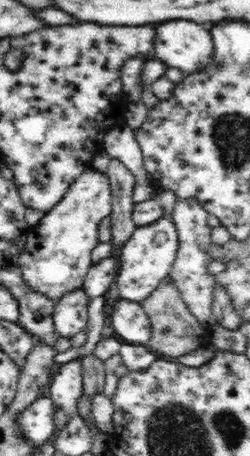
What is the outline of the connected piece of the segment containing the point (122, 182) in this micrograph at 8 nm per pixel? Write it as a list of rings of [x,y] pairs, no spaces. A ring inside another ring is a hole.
[[[111,159],[108,166],[108,185],[111,196],[109,214],[111,258],[118,260],[119,252],[132,236],[137,226],[131,219],[134,206],[135,179],[130,171],[119,161]]]

